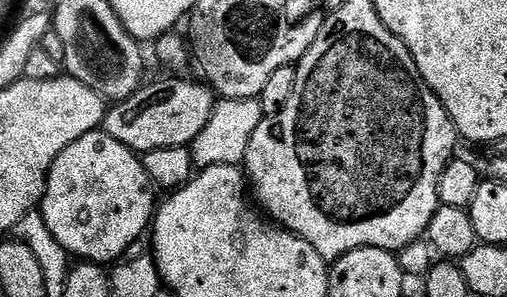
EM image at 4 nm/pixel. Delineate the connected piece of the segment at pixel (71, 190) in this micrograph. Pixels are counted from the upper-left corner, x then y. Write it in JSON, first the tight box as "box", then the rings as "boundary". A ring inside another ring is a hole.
{"box":[38,130,158,266],"boundary":[[[97,130],[82,134],[78,142],[70,142],[54,158],[38,211],[69,257],[108,266],[119,261],[123,252],[149,231],[158,207],[156,195],[143,159],[122,142],[110,138],[108,132]]]}

